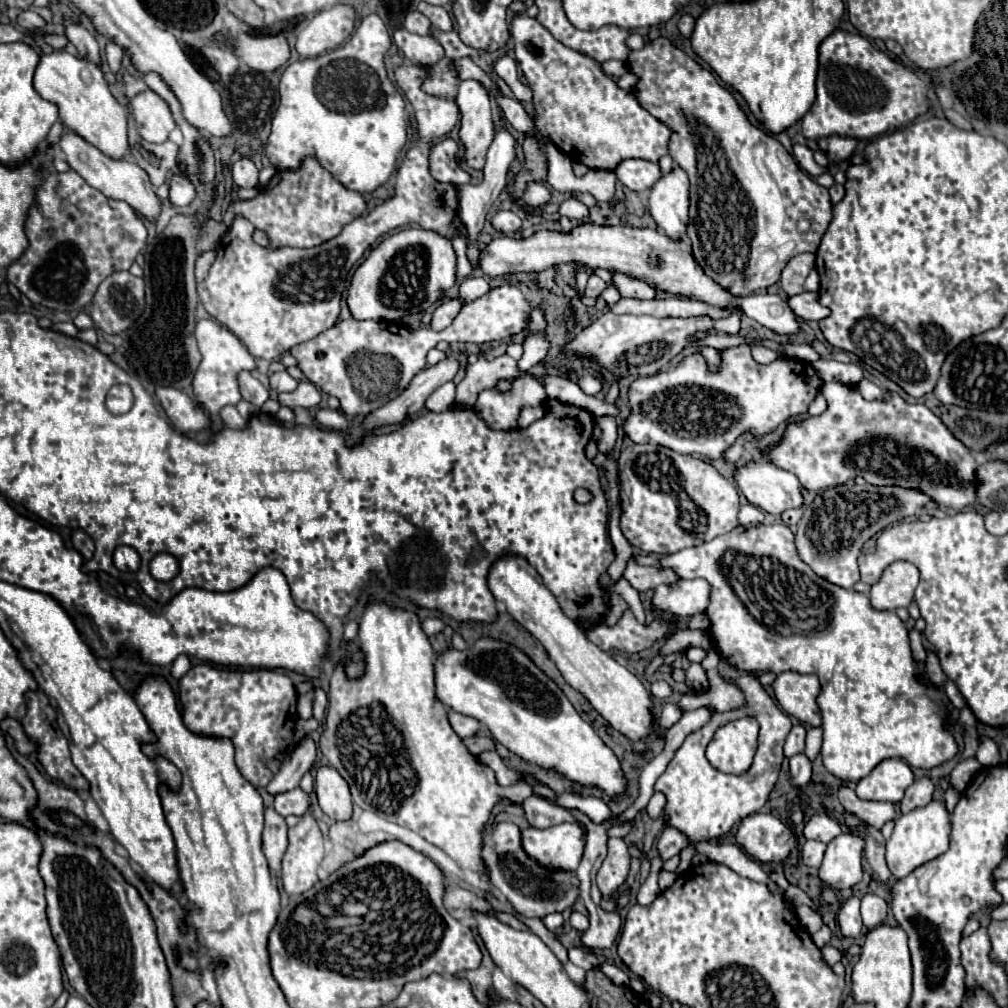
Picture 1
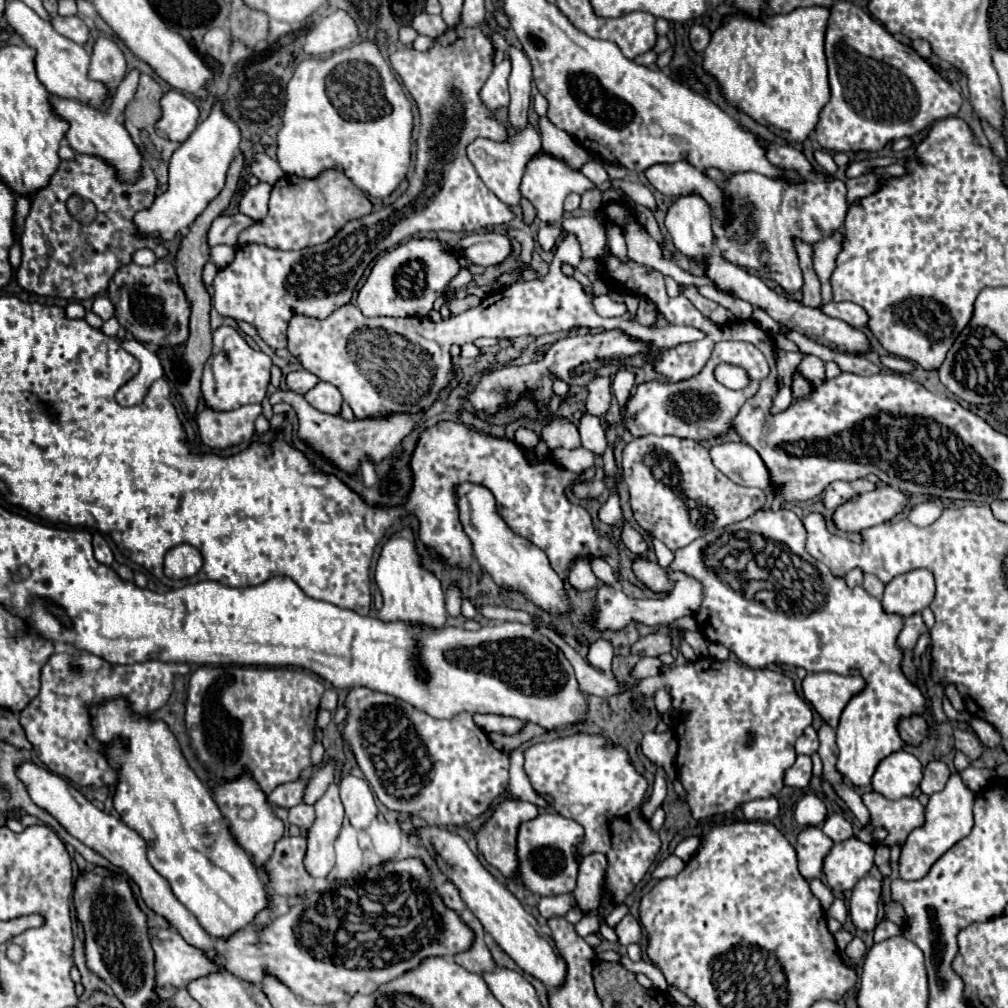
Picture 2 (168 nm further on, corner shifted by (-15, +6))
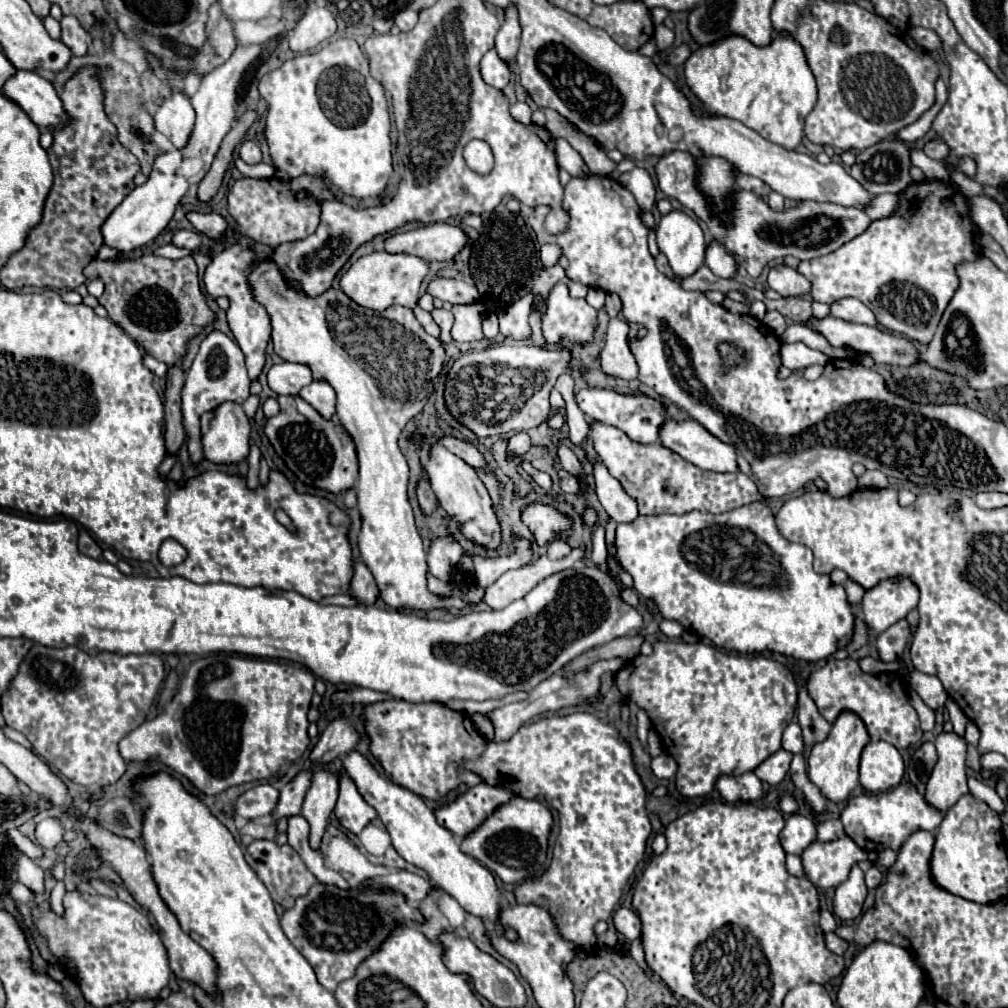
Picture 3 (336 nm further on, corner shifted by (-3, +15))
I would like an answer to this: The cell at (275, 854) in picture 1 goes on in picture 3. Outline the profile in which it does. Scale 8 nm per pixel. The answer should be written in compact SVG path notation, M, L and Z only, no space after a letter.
M254 840L246 852L246 862L250 864L250 868L258 874L258 878L266 884L266 888L270 890L270 896L276 904L280 904L284 910L292 908L292 904L300 898L306 896L308 890L316 884L316 876L304 866L304 862L300 860L298 852L292 846L278 846L276 842L270 840Z

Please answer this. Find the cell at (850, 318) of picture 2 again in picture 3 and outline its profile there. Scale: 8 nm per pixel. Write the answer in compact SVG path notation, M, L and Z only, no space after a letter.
M842 298L842 300L834 302L830 306L830 314L840 318L840 320L846 320L846 322L868 324L868 326L878 324L874 312L868 306L864 306L860 300L856 300L856 298Z

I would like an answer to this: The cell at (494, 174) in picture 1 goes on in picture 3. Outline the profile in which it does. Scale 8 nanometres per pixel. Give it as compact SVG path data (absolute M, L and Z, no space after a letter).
M510 4L504 10L504 24L496 34L496 50L500 58L504 58L508 64L514 62L516 52L520 44L520 24L518 24L518 10L514 4Z

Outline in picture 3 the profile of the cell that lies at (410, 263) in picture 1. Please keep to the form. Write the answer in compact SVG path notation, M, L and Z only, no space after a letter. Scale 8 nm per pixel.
M384 250L366 254L358 258L340 278L340 288L346 296L350 296L356 304L370 310L384 310L392 304L402 304L414 308L420 294L420 284L428 274L428 262L418 256L408 254L388 254Z

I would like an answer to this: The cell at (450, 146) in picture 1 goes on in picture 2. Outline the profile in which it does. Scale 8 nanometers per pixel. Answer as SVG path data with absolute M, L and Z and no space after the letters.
M528 125L522 133L518 133L512 143L496 143L492 139L478 137L466 149L470 161L476 165L478 175L486 183L486 187L494 191L496 197L500 197L500 201L504 201L510 207L520 203L520 177L524 175L524 165L528 163L528 157L534 157L538 151L540 151L540 135L538 131L534 131L532 125Z

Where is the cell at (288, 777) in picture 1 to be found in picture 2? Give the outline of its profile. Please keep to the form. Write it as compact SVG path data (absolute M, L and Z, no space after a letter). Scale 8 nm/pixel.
M296 779L292 783L284 783L284 785L278 785L270 795L268 795L268 801L272 805L282 805L286 809L298 805L304 797L304 785L308 783L308 779Z

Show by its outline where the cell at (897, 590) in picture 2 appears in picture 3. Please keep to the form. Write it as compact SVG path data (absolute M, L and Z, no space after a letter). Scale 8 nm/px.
M908 578L884 580L878 586L866 590L860 608L868 626L870 642L892 624L906 618L906 614L916 608L916 604L918 588Z

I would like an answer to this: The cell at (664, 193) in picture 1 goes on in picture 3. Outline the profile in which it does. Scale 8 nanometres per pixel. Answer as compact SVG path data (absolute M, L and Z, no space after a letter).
M674 210L662 216L656 228L656 242L660 252L668 258L674 276L680 280L692 276L704 264L704 234L684 212Z

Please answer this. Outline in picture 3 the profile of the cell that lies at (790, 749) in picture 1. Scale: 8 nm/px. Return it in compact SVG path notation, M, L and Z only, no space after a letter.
M790 722L784 730L782 736L782 748L792 752L792 754L802 754L804 752L804 742L802 742L802 730L798 722Z

